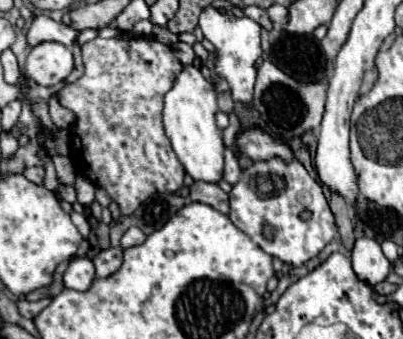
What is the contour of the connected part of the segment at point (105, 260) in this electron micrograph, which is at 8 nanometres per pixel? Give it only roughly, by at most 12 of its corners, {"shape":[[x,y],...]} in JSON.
{"shape":[[110,247],[94,259],[96,277],[108,277],[122,265],[122,249]]}

